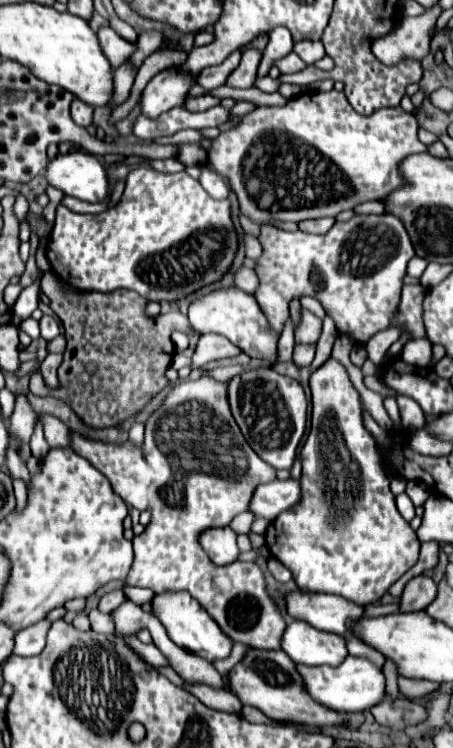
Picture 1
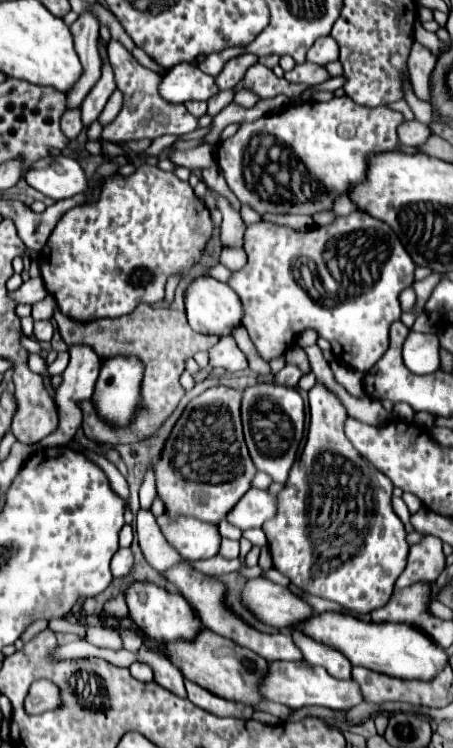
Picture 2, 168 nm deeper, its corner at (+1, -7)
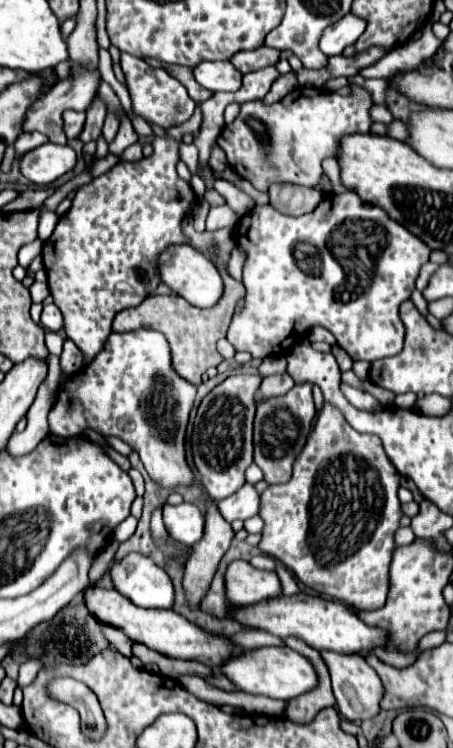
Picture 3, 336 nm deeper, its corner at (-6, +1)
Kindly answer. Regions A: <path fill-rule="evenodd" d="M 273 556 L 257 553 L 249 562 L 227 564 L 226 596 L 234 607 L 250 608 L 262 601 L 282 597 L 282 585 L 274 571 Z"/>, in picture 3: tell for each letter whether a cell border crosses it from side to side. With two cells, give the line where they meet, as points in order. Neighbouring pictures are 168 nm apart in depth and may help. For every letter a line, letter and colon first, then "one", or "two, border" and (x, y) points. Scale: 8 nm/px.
A: two, border (249, 561), (256, 568), (273, 571)

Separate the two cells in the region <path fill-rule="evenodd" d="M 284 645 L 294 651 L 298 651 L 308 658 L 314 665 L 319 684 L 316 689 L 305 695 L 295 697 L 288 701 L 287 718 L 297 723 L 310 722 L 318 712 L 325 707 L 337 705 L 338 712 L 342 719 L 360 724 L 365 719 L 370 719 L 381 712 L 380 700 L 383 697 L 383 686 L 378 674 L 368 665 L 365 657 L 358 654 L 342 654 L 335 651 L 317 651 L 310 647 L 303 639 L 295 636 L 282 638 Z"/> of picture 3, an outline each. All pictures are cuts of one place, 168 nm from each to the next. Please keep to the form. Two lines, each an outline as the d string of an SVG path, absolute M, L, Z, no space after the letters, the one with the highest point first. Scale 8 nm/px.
M289 636L282 638L282 641L286 647L294 649L294 651L298 651L298 653L308 658L318 673L318 687L305 695L295 697L293 700L288 701L289 705L287 707L287 718L290 718L290 721L297 723L310 722L325 707L334 707L336 705L329 671L326 668L326 664L324 664L320 652L310 647L303 639Z
M319 651L331 677L331 687L338 712L342 719L360 724L381 712L380 700L383 686L378 674L368 665L365 657L358 654L342 654L335 651Z

